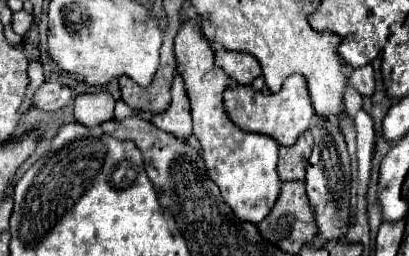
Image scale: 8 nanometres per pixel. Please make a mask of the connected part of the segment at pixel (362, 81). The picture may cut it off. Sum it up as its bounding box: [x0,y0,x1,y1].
[347,65,375,95]

